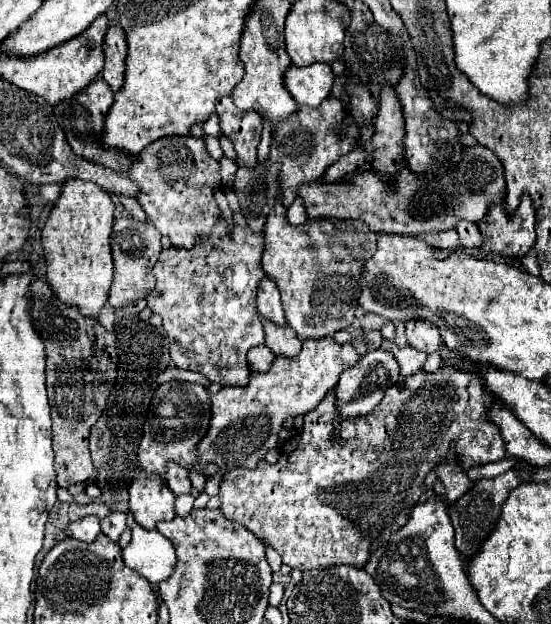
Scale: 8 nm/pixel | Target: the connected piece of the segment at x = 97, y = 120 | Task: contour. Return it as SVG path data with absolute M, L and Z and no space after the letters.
M99 76L95 80L95 84L89 84L83 92L75 94L73 98L67 98L63 102L59 102L55 106L55 116L57 116L57 122L59 126L63 128L65 136L67 136L67 142L69 146L73 148L75 154L91 160L91 162L97 162L97 164L105 164L121 174L127 174L131 170L131 162L137 160L135 154L129 154L129 152L123 152L123 150L113 150L113 148L105 148L103 142L101 142L101 134L103 134L103 124L105 124L105 116L113 104L113 90L105 84L105 80Z

